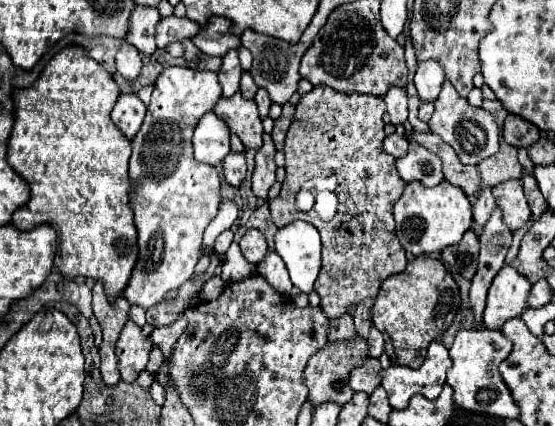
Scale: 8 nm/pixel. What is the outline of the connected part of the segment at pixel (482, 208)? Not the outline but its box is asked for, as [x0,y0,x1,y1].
[473,187,497,227]

